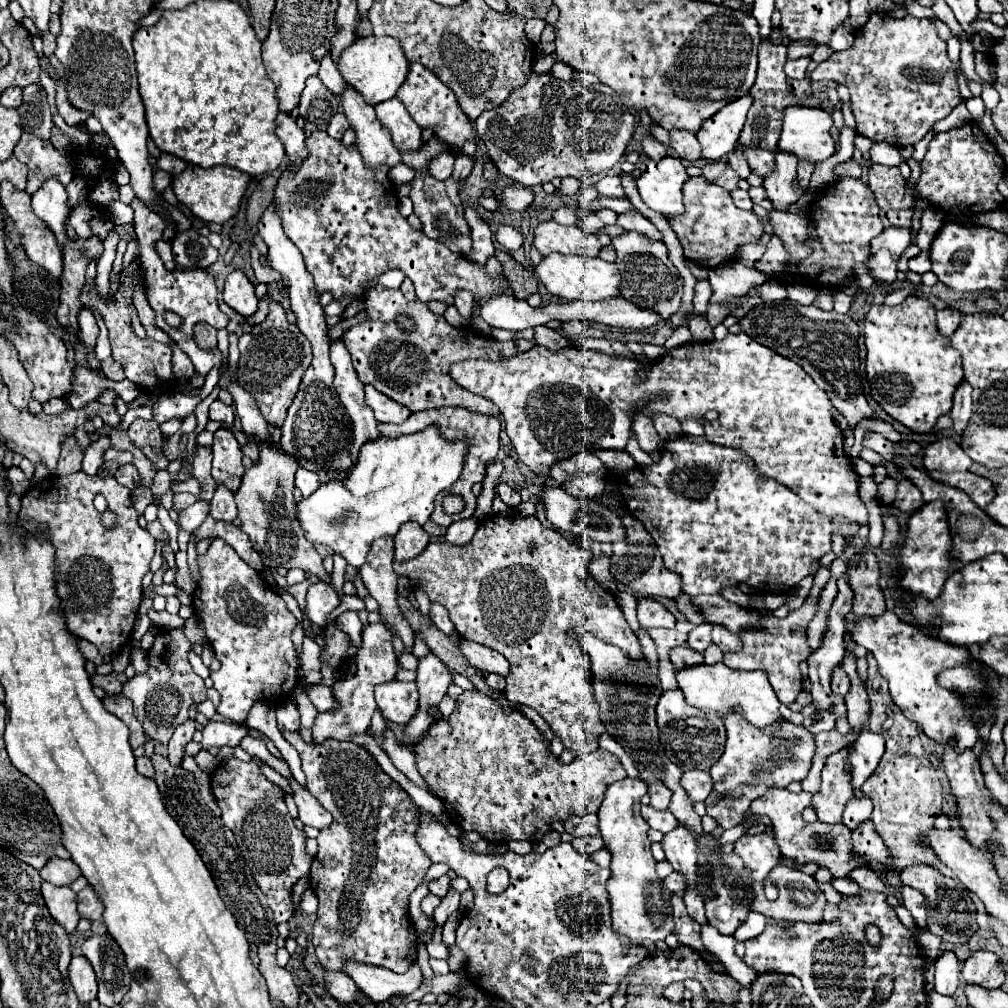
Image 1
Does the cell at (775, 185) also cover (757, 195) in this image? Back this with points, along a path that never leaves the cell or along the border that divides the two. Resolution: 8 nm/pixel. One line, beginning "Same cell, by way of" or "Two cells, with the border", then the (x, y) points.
Two cells, with the border (763, 185), (763, 188), (765, 188), (766, 190), (766, 195), (771, 199), (771, 202), (773, 202), (773, 209)

